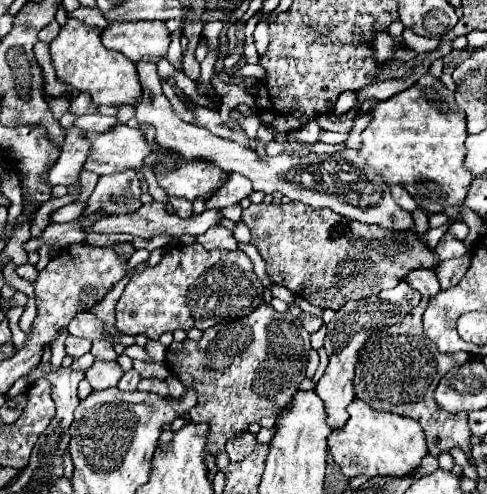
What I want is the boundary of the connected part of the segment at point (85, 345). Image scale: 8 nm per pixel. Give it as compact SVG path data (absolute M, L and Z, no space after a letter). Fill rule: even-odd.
M69 337L67 339L67 353L73 355L75 359L81 357L83 353L87 353L91 349L91 341L89 339L81 339L81 337Z

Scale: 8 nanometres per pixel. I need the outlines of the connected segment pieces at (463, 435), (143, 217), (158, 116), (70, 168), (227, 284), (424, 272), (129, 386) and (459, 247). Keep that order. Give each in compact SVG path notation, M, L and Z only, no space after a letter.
M423 297L421 303L405 315L401 323L387 325L385 329L379 329L373 333L373 337L389 337L389 343L369 343L363 347L363 355L357 363L357 375L355 375L355 395L369 403L371 407L379 411L391 411L403 417L411 417L417 423L421 423L427 447L431 455L439 455L447 449L461 447L467 457L471 457L471 431L467 427L467 415L465 413L447 413L443 411L433 397L433 391L441 377L455 365L465 363L469 353L459 351L453 355L439 353L439 349L429 341L429 337L423 333L421 315L427 307L429 299Z
M153 201L151 205L143 205L139 211L135 211L133 215L101 215L97 221L93 221L93 225L85 227L83 233L85 235L113 235L113 233L129 233L133 237L141 237L141 239L151 239L155 235L173 235L173 237L181 237L183 233L191 233L191 235L201 235L205 233L209 227L219 225L221 221L221 211L219 209L207 209L201 215L193 215L189 219L181 219L177 215L169 215L165 211L165 207L157 201Z
M139 61L137 73L141 81L141 101L137 101L137 119L139 123L149 123L157 129L155 141L163 149L173 149L181 153L185 159L207 159L213 161L217 167L221 167L227 173L241 173L247 179L251 179L255 191L263 193L277 193L281 191L293 201L301 201L305 205L311 205L315 209L329 207L331 211L361 221L361 223L373 223L383 229L415 229L413 217L409 211L401 209L391 193L385 181L365 163L365 159L355 149L343 149L337 153L323 153L323 155L303 155L303 157L291 157L291 155L277 155L277 157L265 157L261 159L253 149L241 147L235 141L223 139L213 135L209 129L203 127L191 127L181 121L181 117L173 111L169 99L161 91L161 81L157 73L157 65L151 61Z
M77 127L67 129L65 145L61 147L61 157L51 165L45 179L49 179L51 185L65 185L65 187L77 183L87 153L89 153L89 143L83 137L83 131Z
M199 243L175 245L163 259L141 273L133 273L121 299L117 301L117 329L125 335L145 333L159 339L165 331L197 329L205 331L223 319L249 315L263 301L263 285L253 273L253 265L243 251L205 251Z
M415 269L409 277L405 277L405 281L421 295L427 295L427 297L435 297L439 291L439 281L433 269Z
M131 369L131 371L125 371L123 373L123 377L121 377L121 381L119 381L119 389L127 389L127 391L133 391L133 389L137 389L137 383L141 381L141 375L135 371L135 369Z
M443 237L437 247L435 247L435 253L441 261L447 261L447 259L455 259L455 257L463 257L467 253L467 247L463 245L463 241L457 241L453 237Z

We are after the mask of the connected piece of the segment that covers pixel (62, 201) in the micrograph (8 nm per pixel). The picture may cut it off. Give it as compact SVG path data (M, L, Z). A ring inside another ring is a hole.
M69 192L61 198L52 198L39 207L31 221L31 237L40 237L43 229L50 224L50 214L60 207L68 205L76 200L78 194Z

